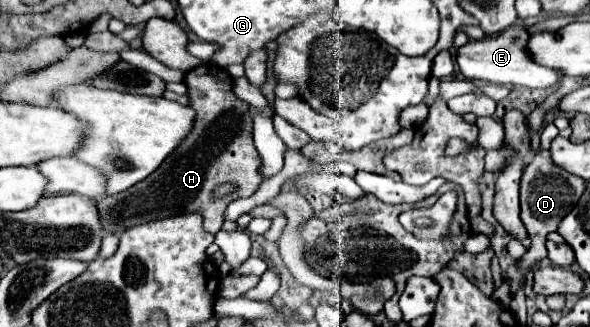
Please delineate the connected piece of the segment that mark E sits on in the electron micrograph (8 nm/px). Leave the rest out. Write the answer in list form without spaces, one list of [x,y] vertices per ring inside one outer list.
[[[521,27],[507,29],[499,35],[485,37],[485,39],[471,39],[463,47],[457,49],[457,63],[465,79],[469,81],[485,81],[485,83],[499,83],[499,85],[523,85],[523,87],[539,87],[547,89],[551,87],[561,73],[555,69],[545,69],[533,61],[529,61],[529,55],[525,53],[525,41],[527,41],[527,31]]]

